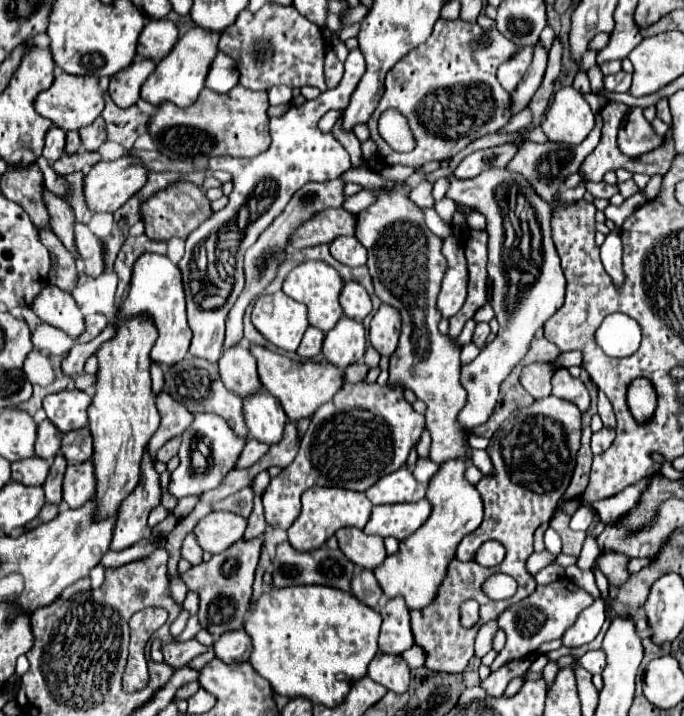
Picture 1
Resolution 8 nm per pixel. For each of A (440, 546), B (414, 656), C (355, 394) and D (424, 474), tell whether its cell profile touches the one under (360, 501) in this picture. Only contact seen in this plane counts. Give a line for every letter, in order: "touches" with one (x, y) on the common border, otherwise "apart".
A: apart
B: apart
C: touches (321, 486)
D: apart

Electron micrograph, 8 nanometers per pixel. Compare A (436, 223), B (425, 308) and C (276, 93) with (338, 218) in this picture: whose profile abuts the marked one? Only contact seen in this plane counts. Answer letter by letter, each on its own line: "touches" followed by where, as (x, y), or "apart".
A: apart
B: touches (356, 225)
C: apart

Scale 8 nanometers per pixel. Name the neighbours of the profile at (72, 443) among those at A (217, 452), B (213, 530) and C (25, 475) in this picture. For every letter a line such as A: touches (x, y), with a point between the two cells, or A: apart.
A: apart
B: apart
C: apart

